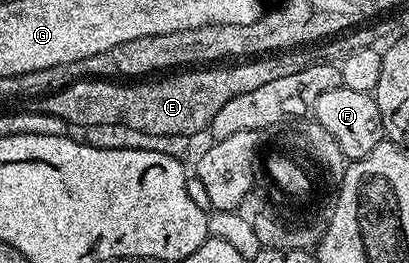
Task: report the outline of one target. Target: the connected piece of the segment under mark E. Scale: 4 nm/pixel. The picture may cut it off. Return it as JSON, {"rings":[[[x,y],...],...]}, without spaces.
{"rings":[[[374,23],[309,47],[282,51],[277,55],[258,55],[245,63],[230,63],[225,67],[194,67],[189,71],[174,71],[157,79],[142,79],[139,85],[126,85],[130,83],[119,83],[114,79],[76,79],[65,89],[37,98],[34,107],[39,113],[47,113],[77,125],[123,121],[128,127],[148,131],[148,135],[192,135],[203,132],[220,107],[228,103],[228,99],[244,91],[256,91],[256,87],[264,87],[264,83],[272,79],[296,75],[296,71],[304,71],[304,67],[341,62],[352,51],[365,45],[374,45],[381,37],[382,29],[378,23]]]}

